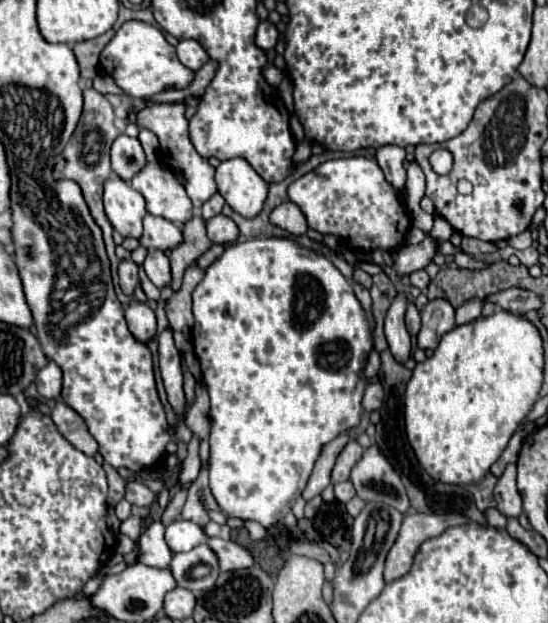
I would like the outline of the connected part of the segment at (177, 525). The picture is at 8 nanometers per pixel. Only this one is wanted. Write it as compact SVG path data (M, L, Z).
M185 519L173 521L171 525L167 525L167 531L165 531L165 541L173 553L191 551L193 547L205 543L207 539L209 537L203 527L199 527L193 521L185 521Z

